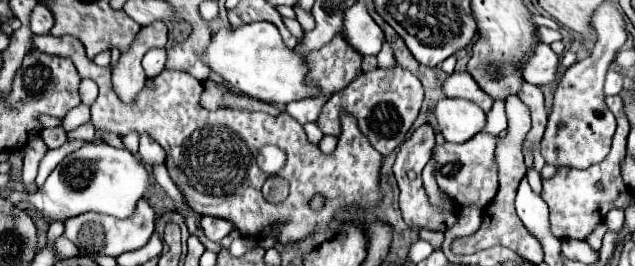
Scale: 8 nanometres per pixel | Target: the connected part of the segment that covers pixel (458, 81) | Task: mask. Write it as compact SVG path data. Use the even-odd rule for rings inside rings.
M454 72L442 82L442 92L450 98L464 98L476 102L484 112L490 112L494 100L486 94L482 94L482 88L478 90L478 84L468 72Z

